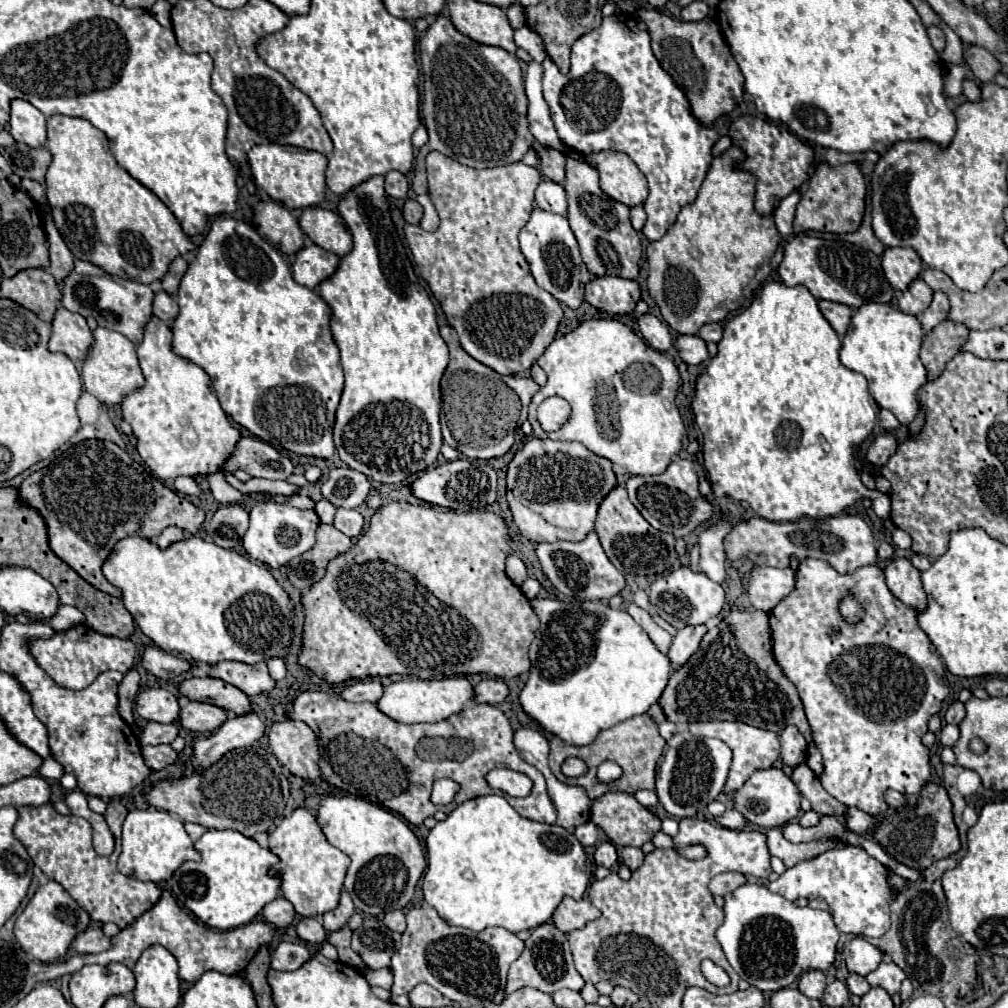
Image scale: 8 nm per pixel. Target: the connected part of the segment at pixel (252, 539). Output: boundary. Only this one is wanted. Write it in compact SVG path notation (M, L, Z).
M256 503L250 511L250 527L242 537L242 545L246 549L246 553L268 565L268 567L282 567L286 565L290 559L302 555L304 551L308 551L314 545L314 531L318 527L320 519L314 511L300 511L282 503Z

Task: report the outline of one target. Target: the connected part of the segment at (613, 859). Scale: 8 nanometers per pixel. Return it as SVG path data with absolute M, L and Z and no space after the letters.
M606 841L606 843L600 843L596 847L596 853L594 853L594 861L596 865L604 865L608 869L614 869L614 865L618 863L618 855L616 855L616 847Z

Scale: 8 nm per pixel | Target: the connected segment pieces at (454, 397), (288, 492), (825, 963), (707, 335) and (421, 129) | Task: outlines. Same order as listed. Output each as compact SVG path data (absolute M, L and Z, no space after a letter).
M450 325L440 327L440 335L446 341L450 349L450 363L446 367L446 373L442 377L442 413L440 413L440 423L442 423L442 437L444 441L454 447L458 453L470 457L470 459L494 459L502 457L514 443L514 435L518 427L526 421L528 417L528 405L532 395L540 389L530 377L520 377L520 375L500 375L494 369L488 369L488 365L476 361L470 357L460 341L456 331Z
M224 473L224 479L236 487L238 491L250 493L250 491L264 491L264 493L272 493L272 495L284 495L284 497L292 497L296 493L300 493L298 485L292 485L288 481L270 481L270 479L256 479L250 477L248 481L240 481L236 479L232 473Z
M746 883L726 895L724 913L726 919L716 931L724 955L742 979L764 993L790 987L804 971L826 971L834 963L840 933L828 911L796 907L764 885Z
M706 323L700 327L698 335L704 339L704 341L714 341L718 343L722 339L722 325L720 323Z
M420 115L420 125L418 125L418 129L414 131L414 135L412 135L412 145L416 147L416 149L420 149L422 145L426 145L428 143L428 133L426 133L426 123L424 123L424 115Z

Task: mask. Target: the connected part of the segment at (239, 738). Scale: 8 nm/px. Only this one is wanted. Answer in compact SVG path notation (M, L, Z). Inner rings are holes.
M250 711L246 715L230 715L214 735L200 739L194 745L192 765L196 769L206 769L214 761L218 761L224 753L236 747L248 747L254 741L262 739L264 733L266 723L256 711Z

